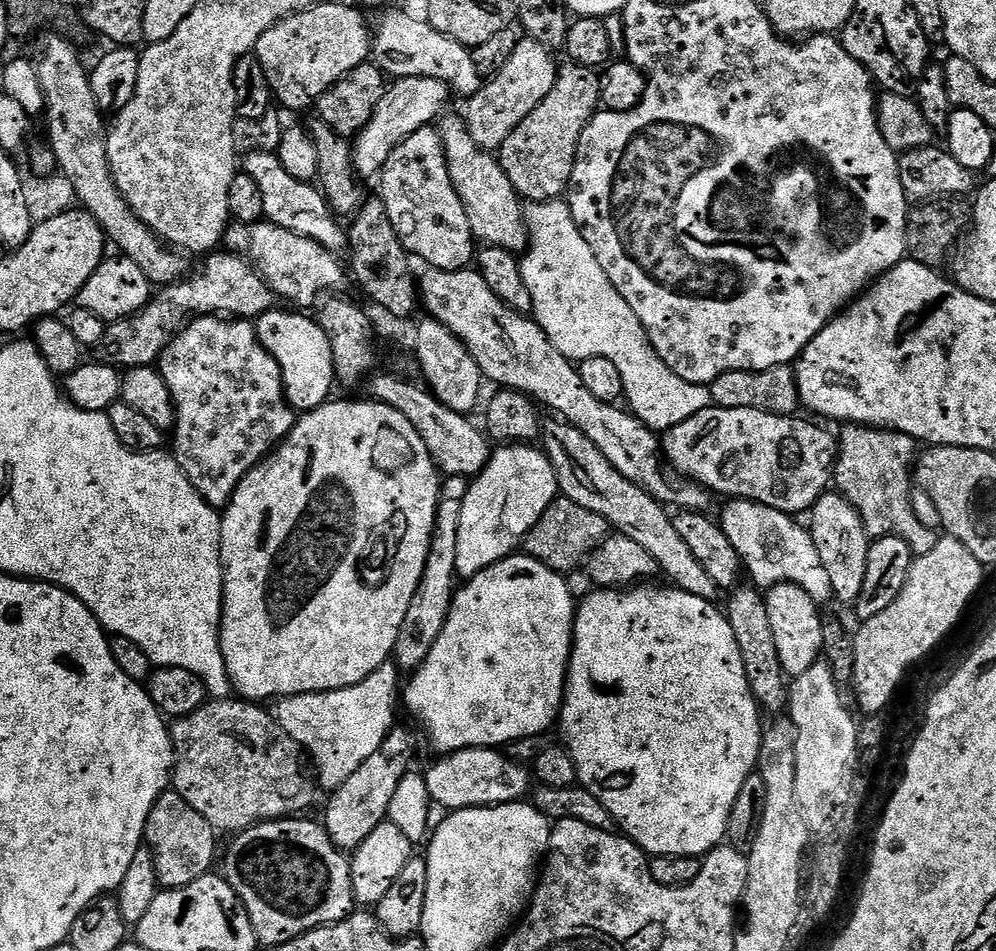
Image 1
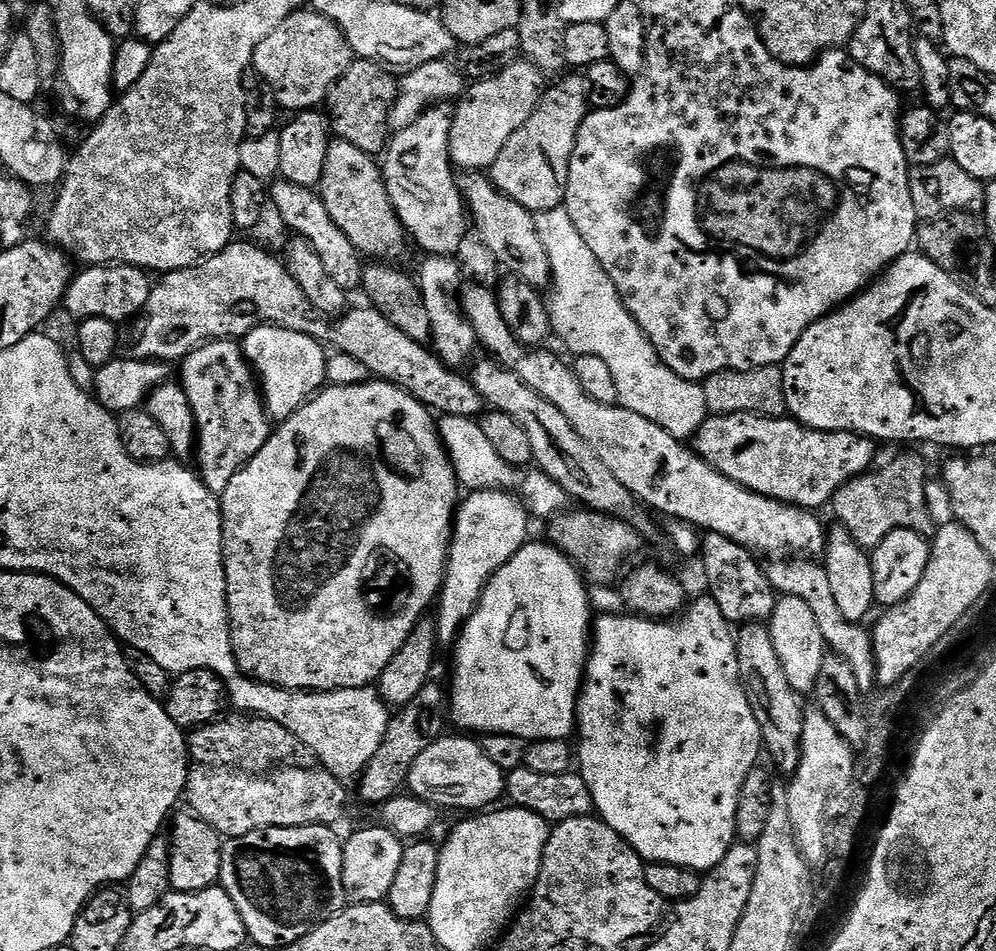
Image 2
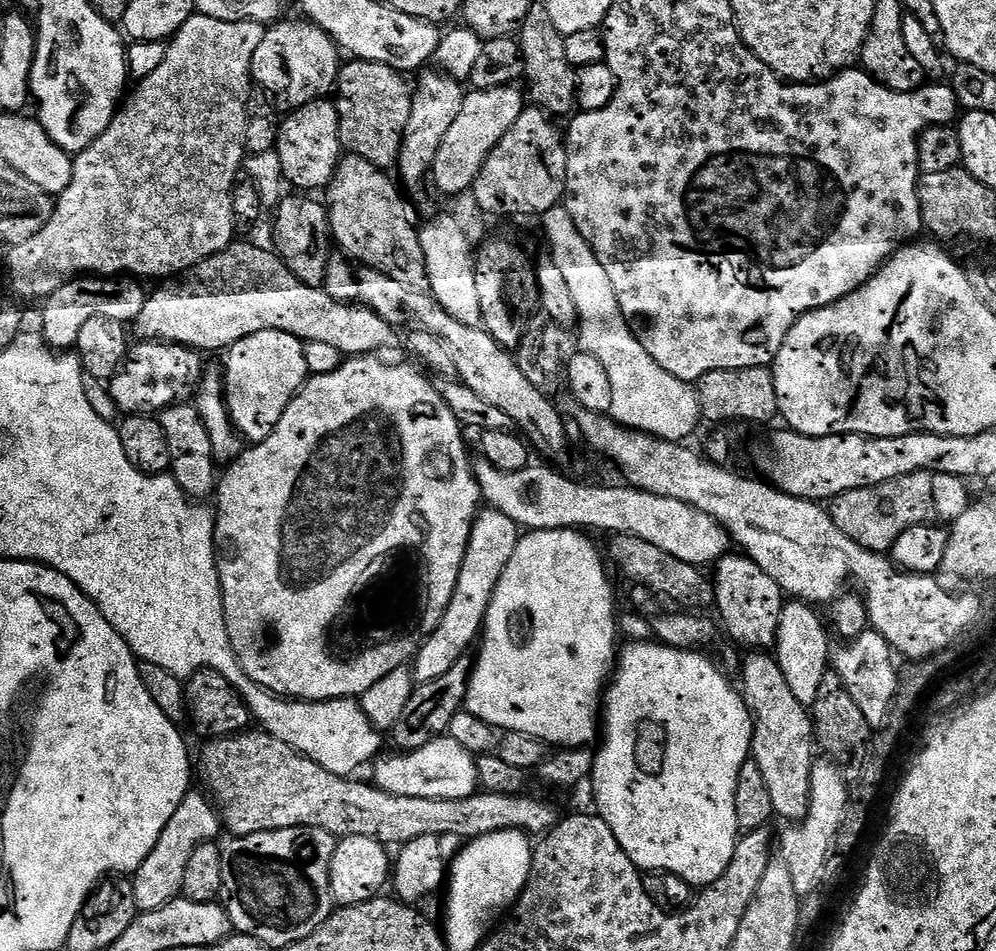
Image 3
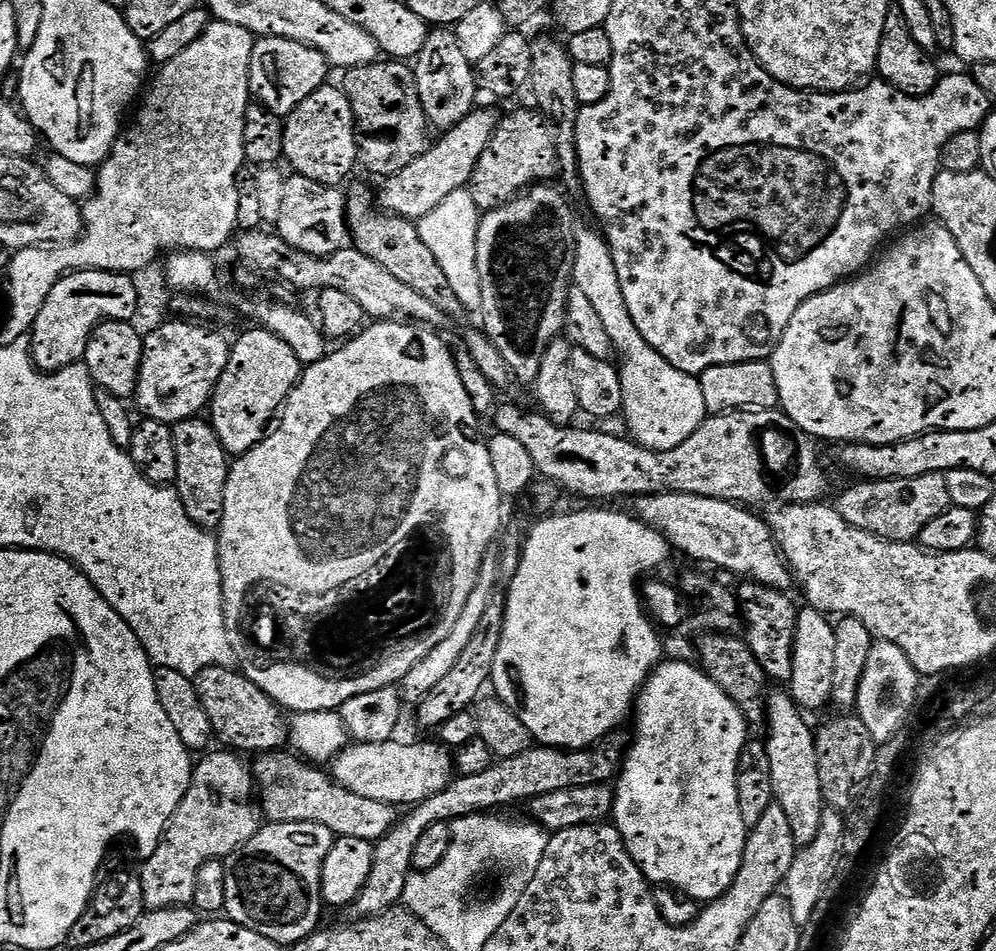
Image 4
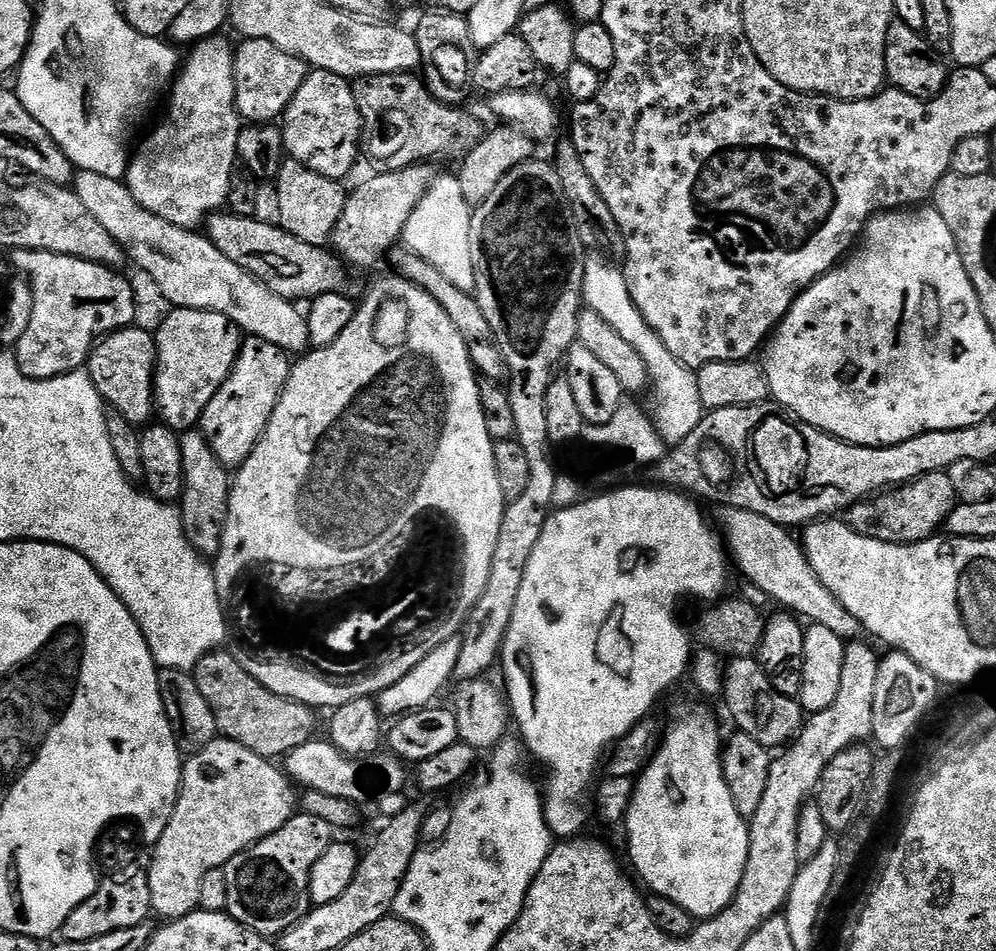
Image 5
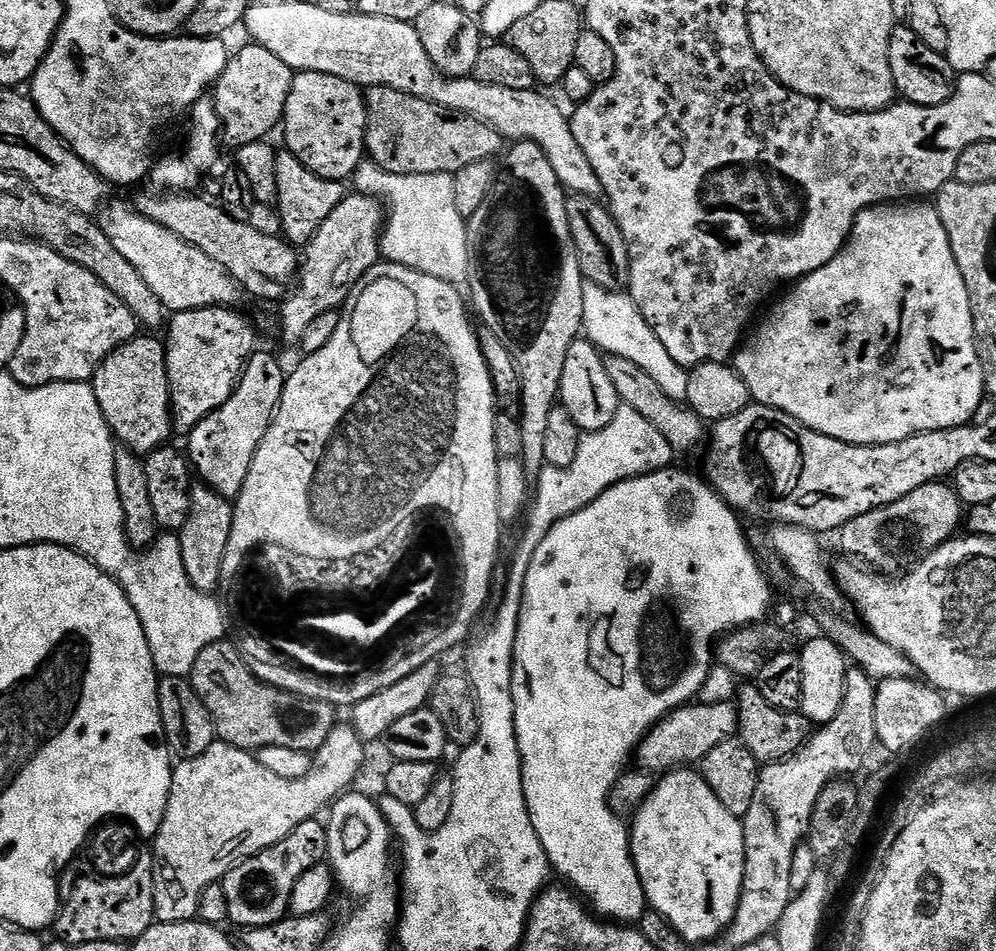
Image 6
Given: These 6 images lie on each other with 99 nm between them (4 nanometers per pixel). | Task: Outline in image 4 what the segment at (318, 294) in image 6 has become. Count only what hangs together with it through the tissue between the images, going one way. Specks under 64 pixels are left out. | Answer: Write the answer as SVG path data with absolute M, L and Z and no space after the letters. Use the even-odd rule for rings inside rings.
M480 106L473 110L469 116L462 118L462 122L447 129L441 135L444 137L437 144L435 141L427 152L414 158L414 162L410 162L410 166L398 170L383 181L383 207L391 215L402 216L405 220L419 222L454 191L467 189L476 169L478 158L482 158L482 150L486 150L497 123L498 116L492 112L487 112L483 106Z

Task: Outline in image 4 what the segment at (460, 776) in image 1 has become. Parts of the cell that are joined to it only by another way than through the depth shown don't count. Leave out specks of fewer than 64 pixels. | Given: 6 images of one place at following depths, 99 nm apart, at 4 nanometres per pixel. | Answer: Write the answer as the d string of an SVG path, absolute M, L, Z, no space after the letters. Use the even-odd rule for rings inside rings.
M439 742L433 744L361 744L349 743L342 749L330 764L330 775L337 784L349 788L354 794L362 794L362 798L374 798L374 802L386 802L397 806L421 804L430 794L438 794L454 779L454 756L445 745Z

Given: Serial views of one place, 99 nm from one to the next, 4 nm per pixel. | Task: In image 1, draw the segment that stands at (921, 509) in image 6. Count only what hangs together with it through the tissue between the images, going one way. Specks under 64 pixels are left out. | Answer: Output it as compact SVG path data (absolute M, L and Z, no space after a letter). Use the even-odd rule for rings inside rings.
M844 424L838 432L838 455L834 488L858 510L869 537L897 536L910 546L913 557L930 554L942 536L937 529L922 526L912 505L914 469L918 442L891 428L870 428L867 424Z

